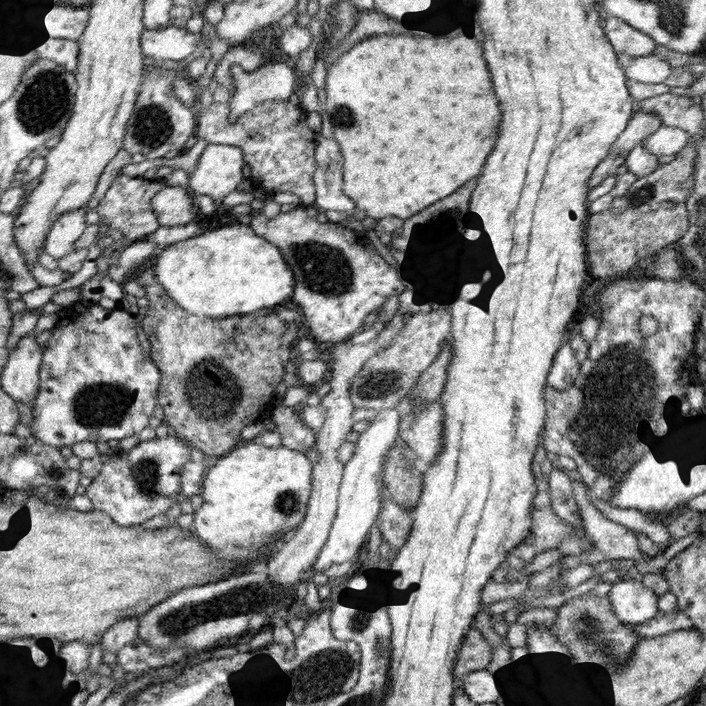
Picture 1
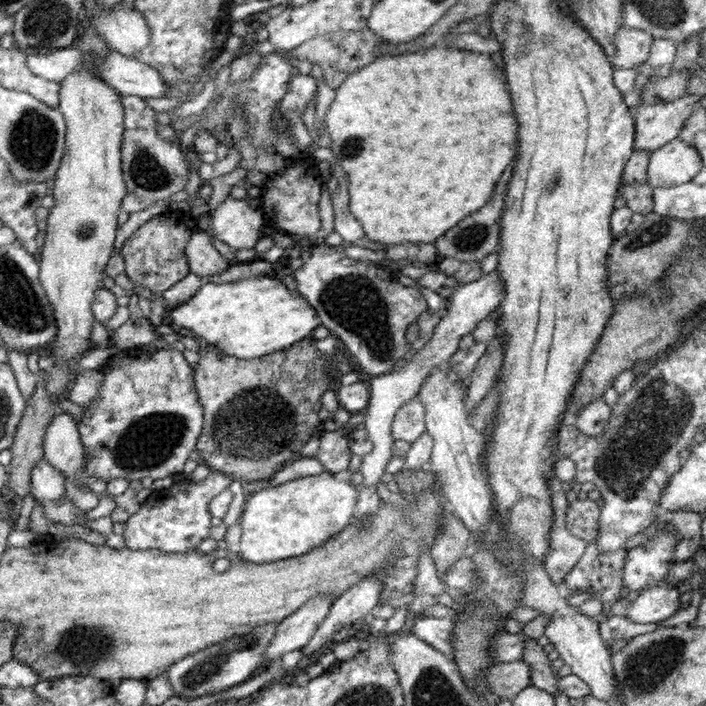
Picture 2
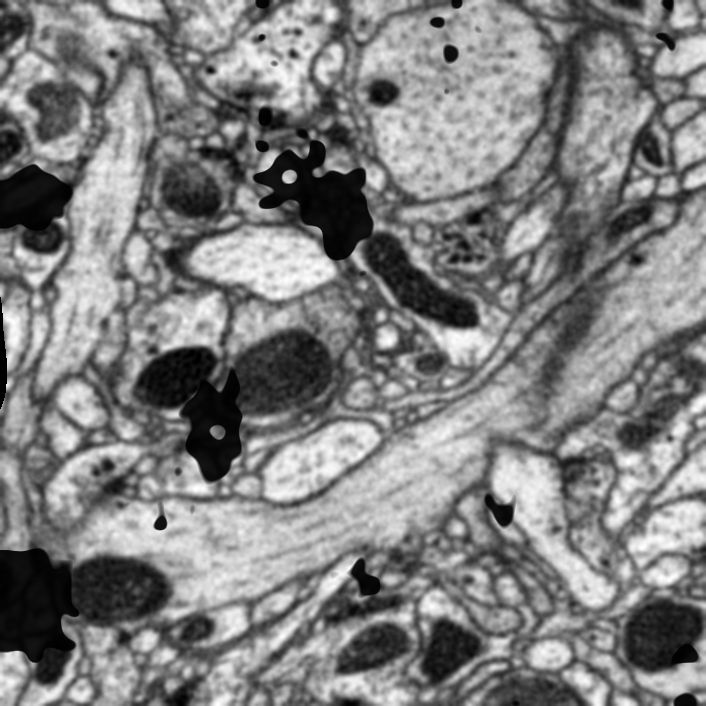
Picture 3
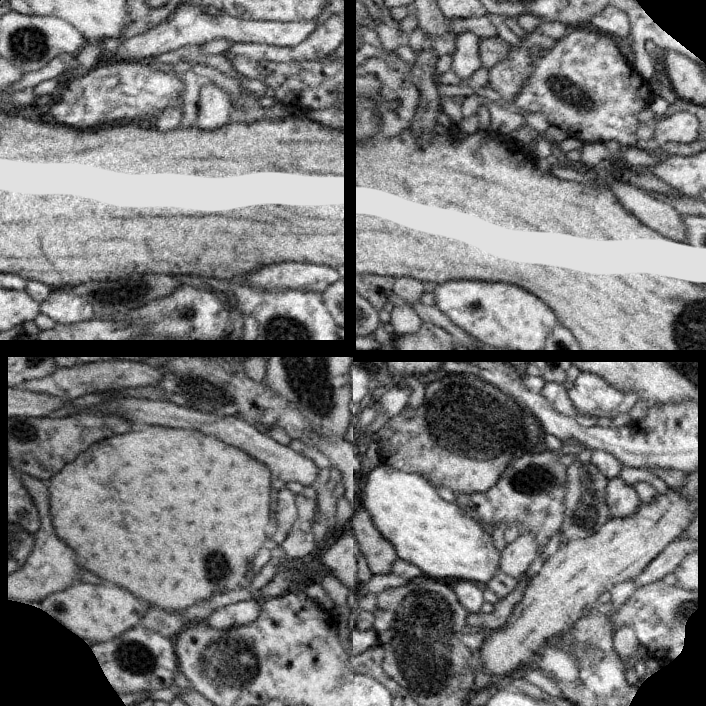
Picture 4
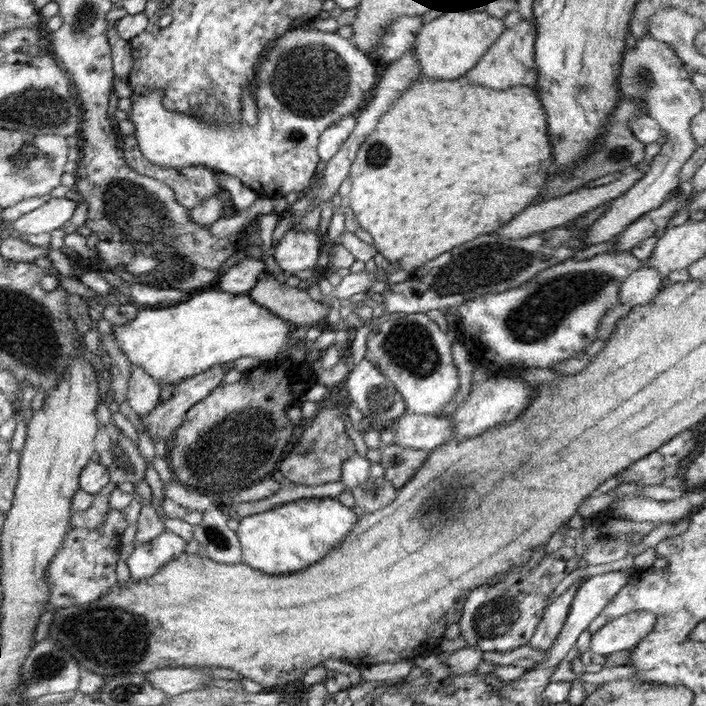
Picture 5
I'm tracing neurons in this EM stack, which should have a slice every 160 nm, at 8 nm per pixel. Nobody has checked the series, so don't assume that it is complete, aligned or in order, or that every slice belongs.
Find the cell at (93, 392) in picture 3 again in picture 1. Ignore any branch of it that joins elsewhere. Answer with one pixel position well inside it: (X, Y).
(21, 380)

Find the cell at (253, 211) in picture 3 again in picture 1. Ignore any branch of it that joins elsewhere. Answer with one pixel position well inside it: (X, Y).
(177, 208)

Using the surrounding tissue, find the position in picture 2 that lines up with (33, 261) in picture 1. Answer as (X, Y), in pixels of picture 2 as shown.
(74, 311)

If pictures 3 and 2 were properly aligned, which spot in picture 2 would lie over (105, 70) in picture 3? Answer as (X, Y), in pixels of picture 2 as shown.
(59, 136)

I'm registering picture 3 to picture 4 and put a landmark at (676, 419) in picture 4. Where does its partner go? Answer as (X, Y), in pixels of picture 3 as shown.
(105, 514)

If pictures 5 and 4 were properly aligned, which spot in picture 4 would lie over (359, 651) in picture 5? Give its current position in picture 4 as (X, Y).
(514, 156)

